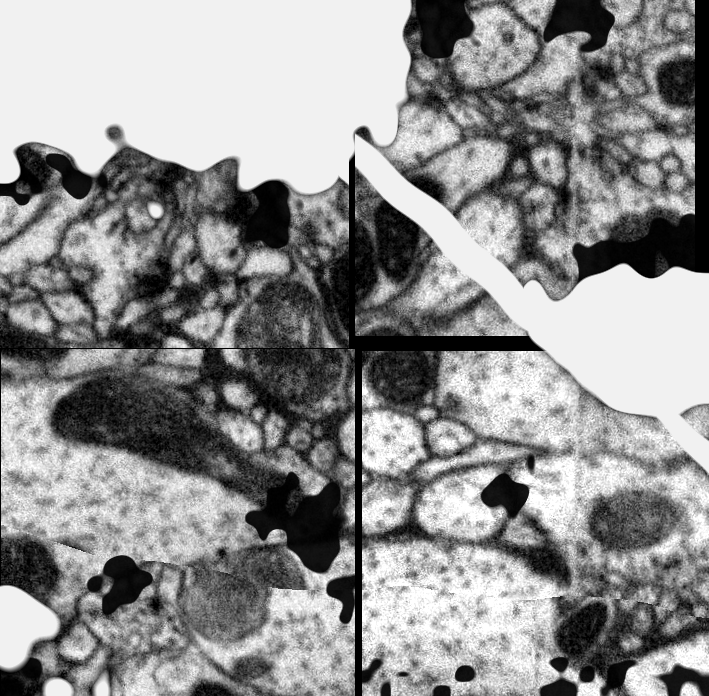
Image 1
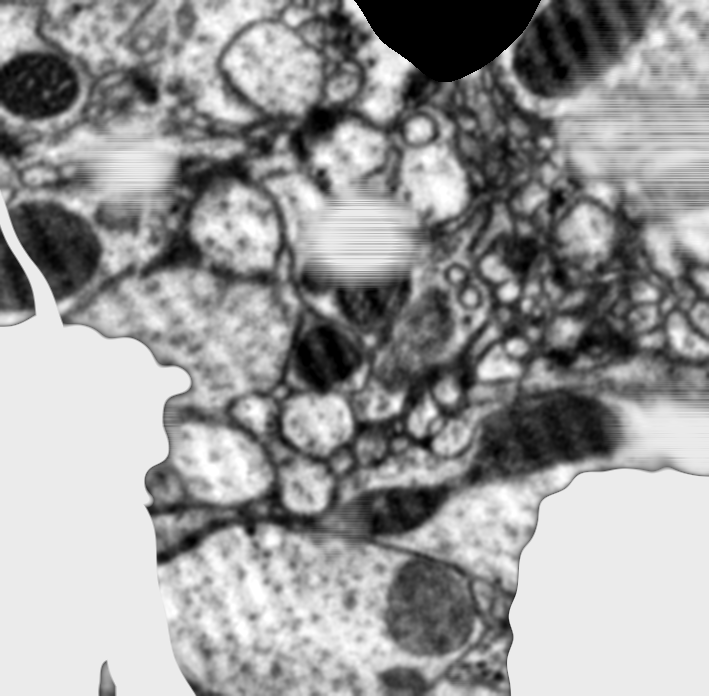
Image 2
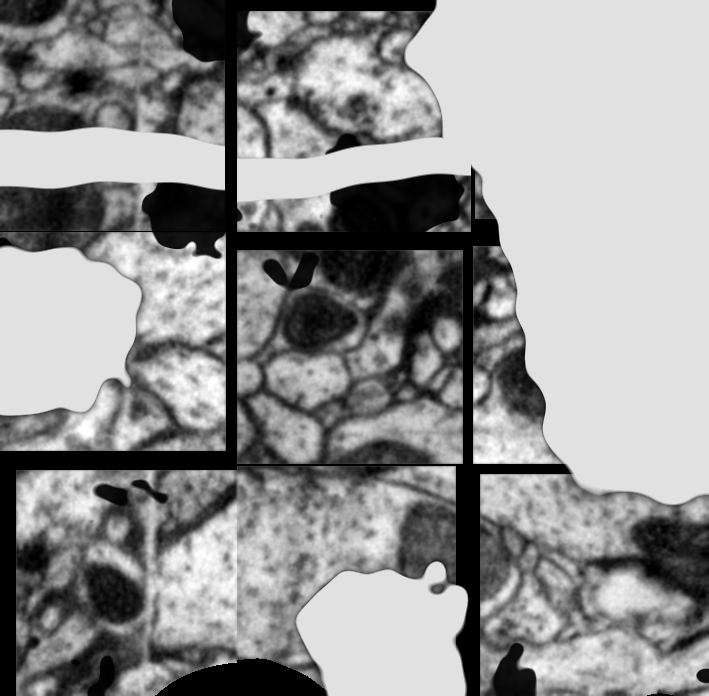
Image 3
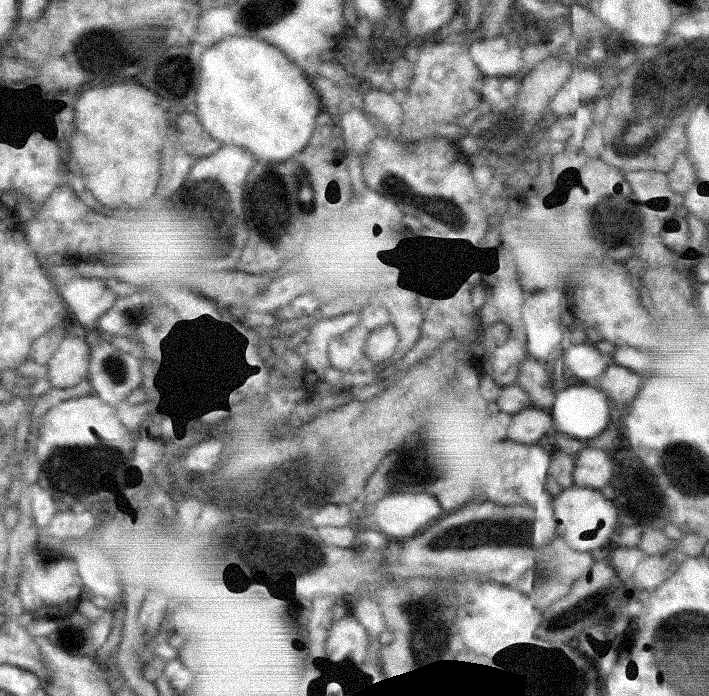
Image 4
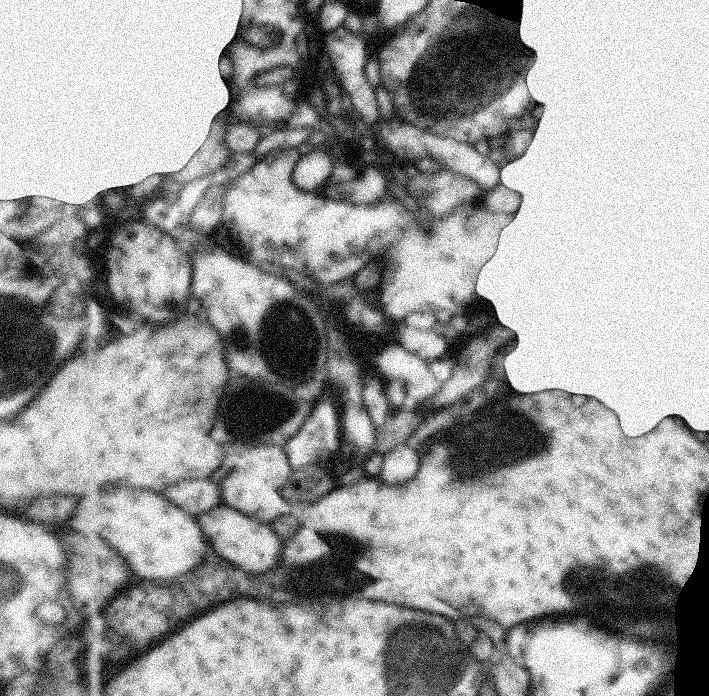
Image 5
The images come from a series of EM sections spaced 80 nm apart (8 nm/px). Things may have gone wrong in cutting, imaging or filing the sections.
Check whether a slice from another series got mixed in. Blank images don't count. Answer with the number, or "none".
4

